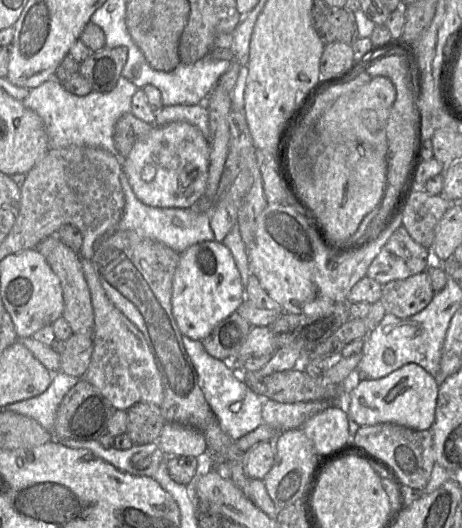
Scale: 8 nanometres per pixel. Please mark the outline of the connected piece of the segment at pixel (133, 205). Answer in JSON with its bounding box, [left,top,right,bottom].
[117,172,215,254]

